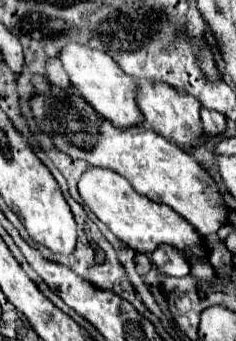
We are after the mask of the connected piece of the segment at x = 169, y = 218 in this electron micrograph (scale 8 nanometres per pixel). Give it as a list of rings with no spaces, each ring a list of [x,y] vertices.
[[[90,166],[80,176],[78,192],[84,204],[98,216],[98,220],[104,222],[110,228],[110,232],[118,236],[122,242],[126,242],[130,248],[138,252],[154,252],[158,244],[172,244],[184,256],[204,256],[204,240],[192,228],[192,224],[186,222],[184,216],[180,216],[166,204],[156,204],[140,196],[132,188],[132,184],[114,170]]]

